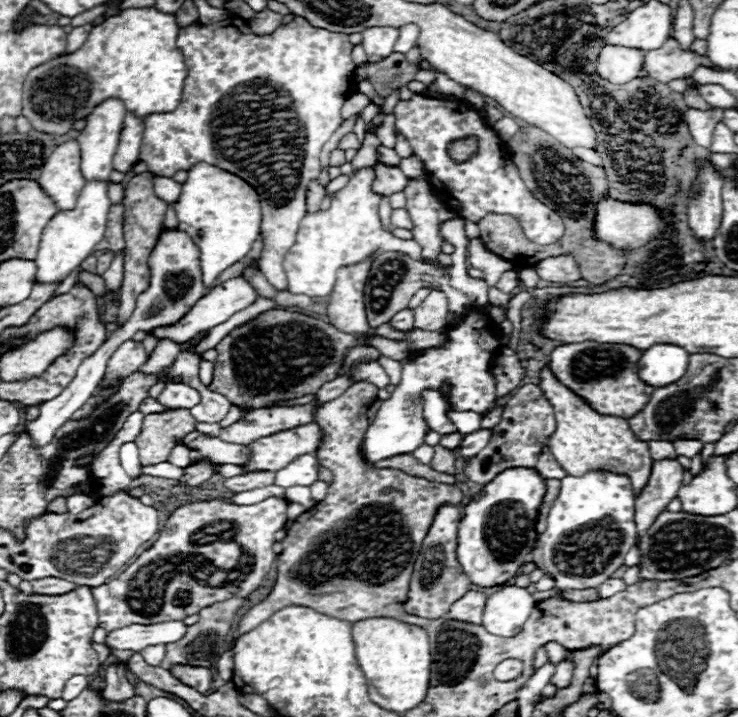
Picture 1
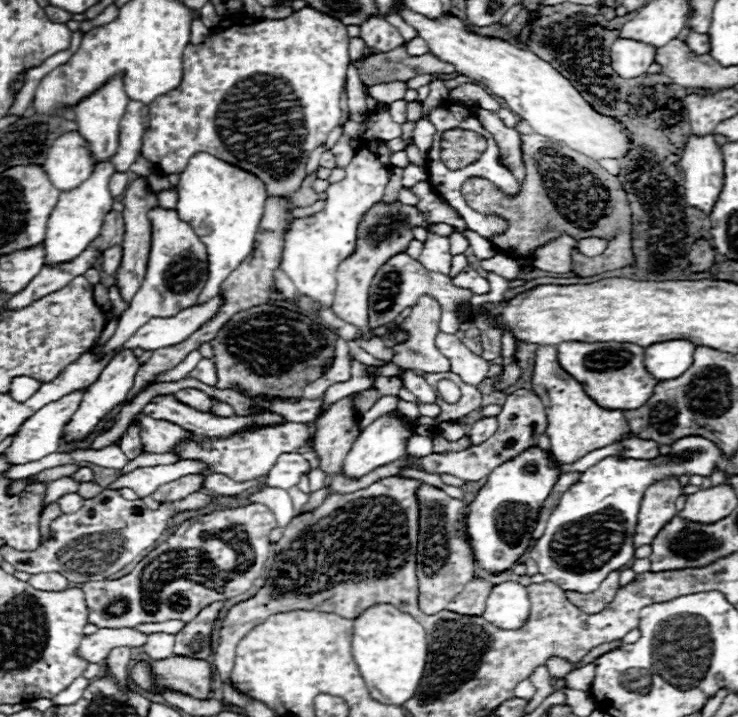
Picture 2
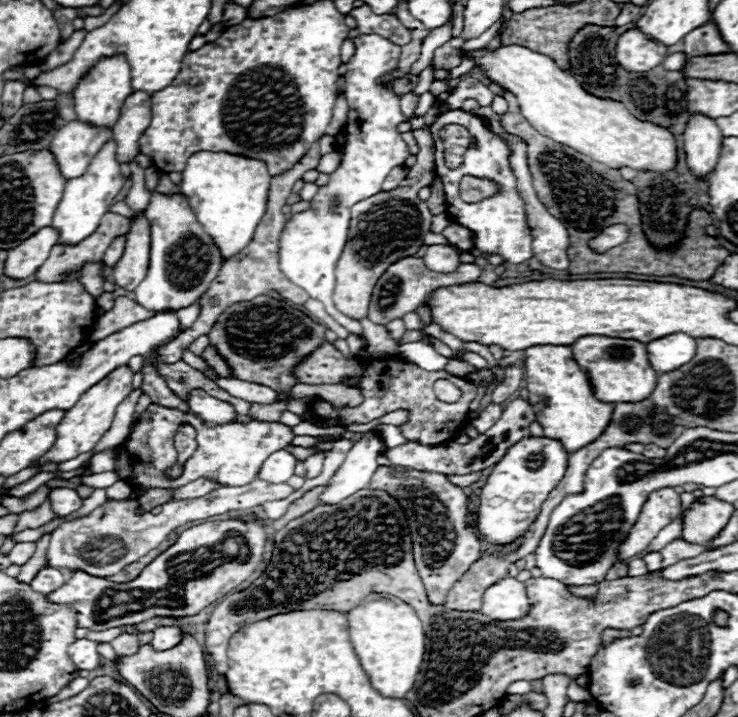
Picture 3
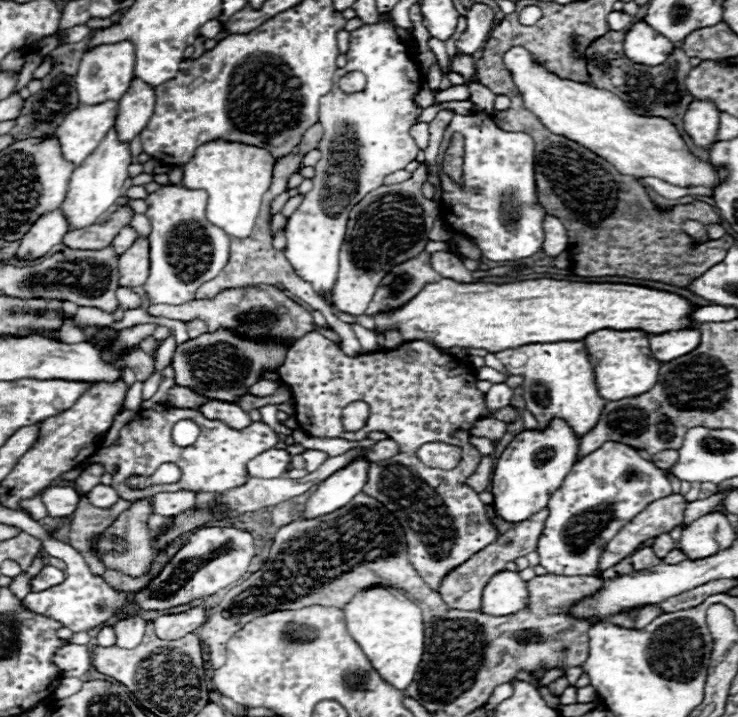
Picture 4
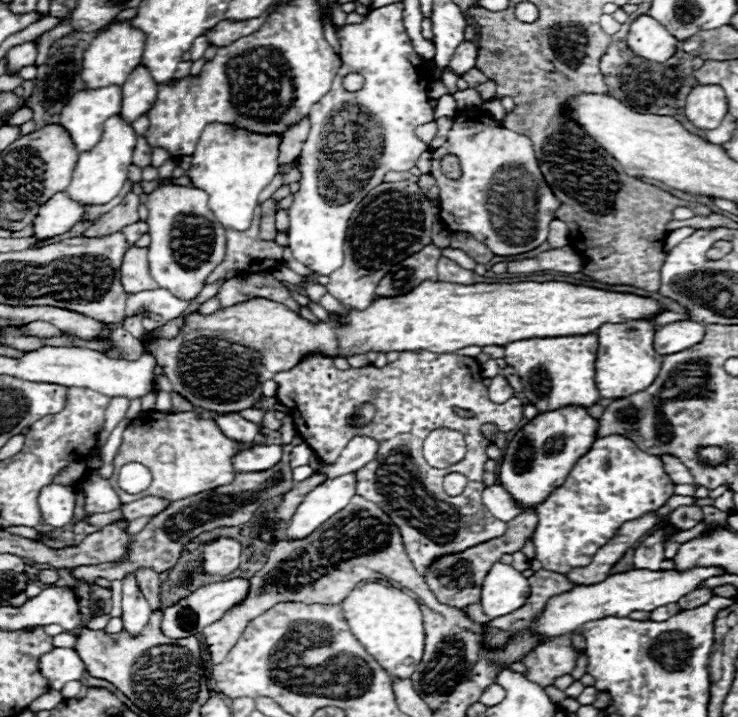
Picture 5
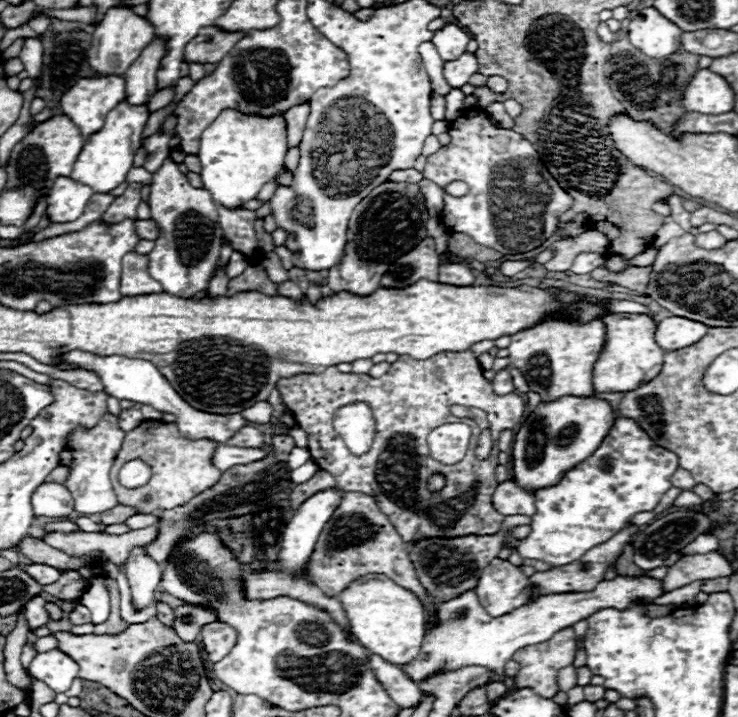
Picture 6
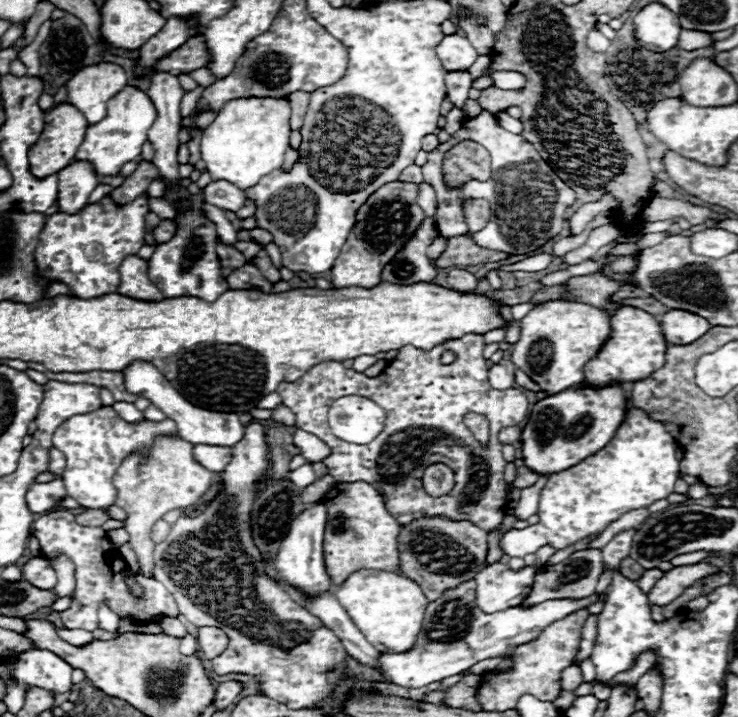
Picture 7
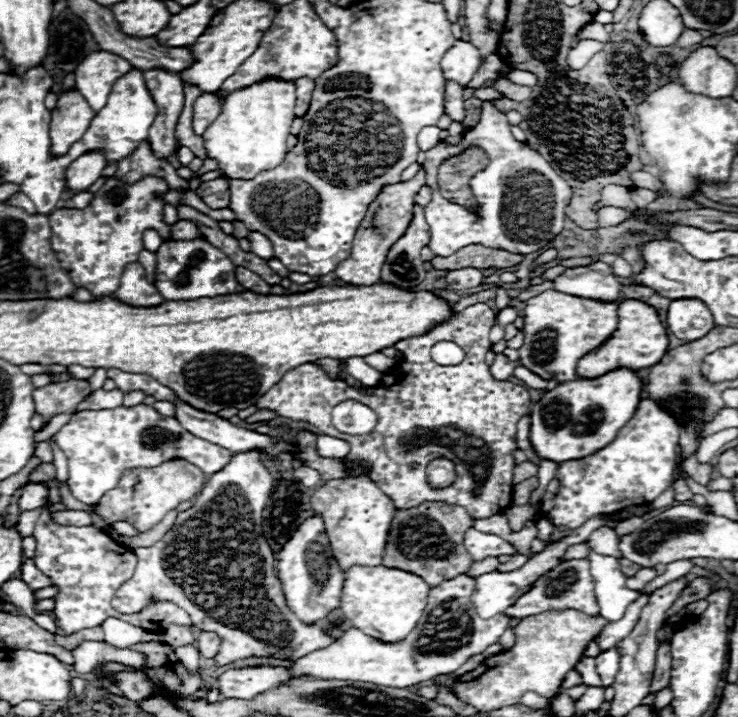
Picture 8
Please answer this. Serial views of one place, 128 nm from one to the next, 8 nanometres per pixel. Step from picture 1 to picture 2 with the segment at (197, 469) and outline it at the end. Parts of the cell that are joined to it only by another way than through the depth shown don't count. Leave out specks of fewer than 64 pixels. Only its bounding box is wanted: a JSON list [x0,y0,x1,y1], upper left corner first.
[152,474,204,502]

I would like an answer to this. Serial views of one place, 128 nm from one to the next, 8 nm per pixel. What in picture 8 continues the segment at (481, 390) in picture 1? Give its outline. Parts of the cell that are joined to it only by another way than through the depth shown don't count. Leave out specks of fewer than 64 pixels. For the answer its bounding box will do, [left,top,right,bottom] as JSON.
[276,516,344,624]

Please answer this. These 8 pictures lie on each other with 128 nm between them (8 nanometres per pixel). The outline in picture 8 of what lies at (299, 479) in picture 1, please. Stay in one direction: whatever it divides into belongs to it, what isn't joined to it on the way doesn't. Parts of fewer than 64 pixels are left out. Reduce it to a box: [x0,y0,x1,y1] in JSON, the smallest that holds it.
[52,404,232,504]

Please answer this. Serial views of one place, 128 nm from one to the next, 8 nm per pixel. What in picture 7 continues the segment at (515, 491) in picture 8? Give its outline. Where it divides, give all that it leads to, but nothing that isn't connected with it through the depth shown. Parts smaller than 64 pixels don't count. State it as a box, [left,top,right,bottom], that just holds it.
[512,460,538,490]

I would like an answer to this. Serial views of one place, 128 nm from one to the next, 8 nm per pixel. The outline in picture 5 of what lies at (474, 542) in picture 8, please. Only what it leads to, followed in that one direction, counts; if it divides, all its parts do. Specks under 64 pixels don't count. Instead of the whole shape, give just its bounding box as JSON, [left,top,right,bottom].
[532,436,674,574]

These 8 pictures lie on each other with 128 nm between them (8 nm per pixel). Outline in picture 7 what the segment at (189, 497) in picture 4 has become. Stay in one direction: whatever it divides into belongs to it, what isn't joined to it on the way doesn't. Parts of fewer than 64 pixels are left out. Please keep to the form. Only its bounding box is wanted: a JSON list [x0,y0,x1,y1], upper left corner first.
[76,510,110,526]

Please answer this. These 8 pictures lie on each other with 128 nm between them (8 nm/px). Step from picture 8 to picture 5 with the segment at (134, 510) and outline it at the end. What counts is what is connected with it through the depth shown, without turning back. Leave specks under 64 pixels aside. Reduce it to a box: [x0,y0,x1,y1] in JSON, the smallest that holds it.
[110,410,266,636]

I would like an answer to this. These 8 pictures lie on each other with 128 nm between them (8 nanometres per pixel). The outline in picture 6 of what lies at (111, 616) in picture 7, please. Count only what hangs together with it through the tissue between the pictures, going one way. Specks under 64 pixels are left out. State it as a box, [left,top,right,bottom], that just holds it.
[82,576,110,624]

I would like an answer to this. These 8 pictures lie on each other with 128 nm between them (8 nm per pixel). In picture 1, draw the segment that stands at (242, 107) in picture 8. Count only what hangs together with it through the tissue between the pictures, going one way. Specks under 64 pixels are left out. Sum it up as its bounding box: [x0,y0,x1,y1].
[174,162,262,286]

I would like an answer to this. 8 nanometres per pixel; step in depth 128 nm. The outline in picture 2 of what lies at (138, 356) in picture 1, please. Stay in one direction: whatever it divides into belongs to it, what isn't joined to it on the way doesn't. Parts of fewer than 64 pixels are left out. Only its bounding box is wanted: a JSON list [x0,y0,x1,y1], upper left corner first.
[64,350,140,442]

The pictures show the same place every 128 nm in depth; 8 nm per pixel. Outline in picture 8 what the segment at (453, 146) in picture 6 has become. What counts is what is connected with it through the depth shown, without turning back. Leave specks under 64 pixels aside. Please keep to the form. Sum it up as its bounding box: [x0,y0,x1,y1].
[422,102,572,256]

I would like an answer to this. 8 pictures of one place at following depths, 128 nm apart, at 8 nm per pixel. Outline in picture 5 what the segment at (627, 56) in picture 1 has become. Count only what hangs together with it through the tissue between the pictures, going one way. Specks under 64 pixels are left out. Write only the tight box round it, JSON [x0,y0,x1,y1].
[626,14,678,62]

